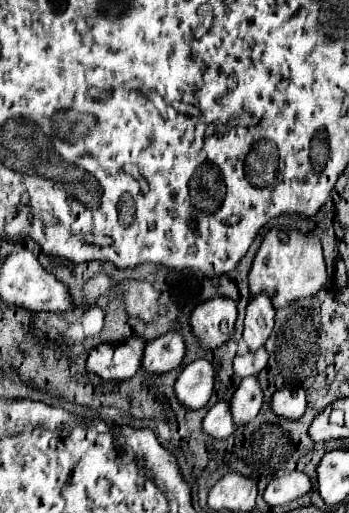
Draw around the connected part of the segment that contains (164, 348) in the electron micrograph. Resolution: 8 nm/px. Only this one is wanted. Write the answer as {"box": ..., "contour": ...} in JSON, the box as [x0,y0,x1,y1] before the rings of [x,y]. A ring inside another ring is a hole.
{"box":[143,331,185,373],"contour":[[[167,331],[165,335],[153,339],[145,347],[143,369],[149,373],[165,373],[175,369],[185,357],[185,341],[179,331]]]}

